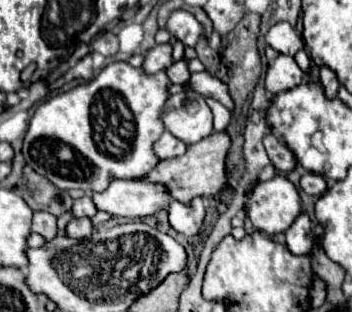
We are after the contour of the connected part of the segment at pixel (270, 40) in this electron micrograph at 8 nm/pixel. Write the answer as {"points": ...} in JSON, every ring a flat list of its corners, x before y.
{"points":[[280,21,276,23,268,33,266,33,266,43,276,49,278,53,284,53,284,55,296,55,300,49,304,49,304,41,302,37,296,33,296,29,286,23,286,21]]}

